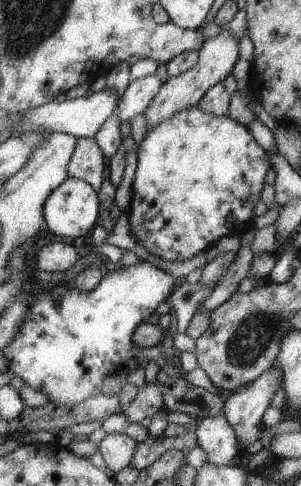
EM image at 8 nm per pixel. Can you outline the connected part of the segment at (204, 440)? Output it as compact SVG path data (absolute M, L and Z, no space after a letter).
M223 414L198 420L196 438L210 464L226 466L238 460L239 441Z

